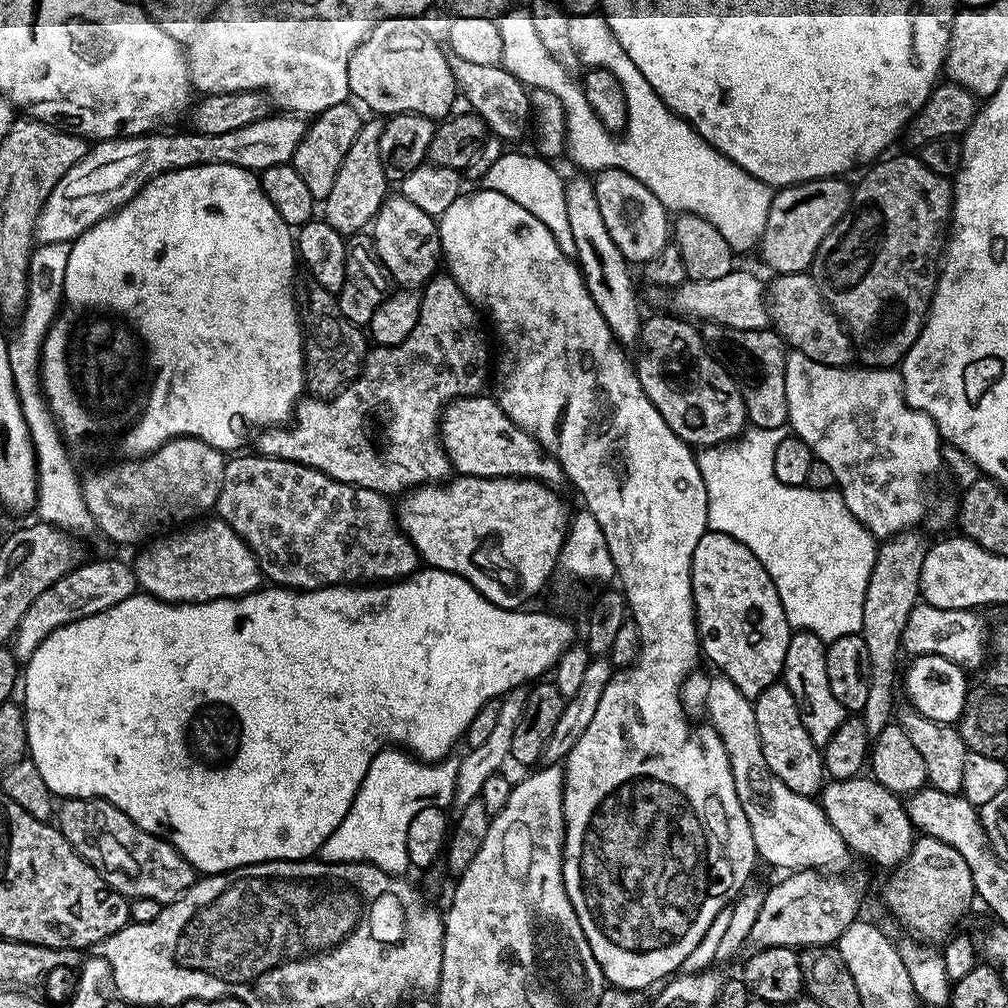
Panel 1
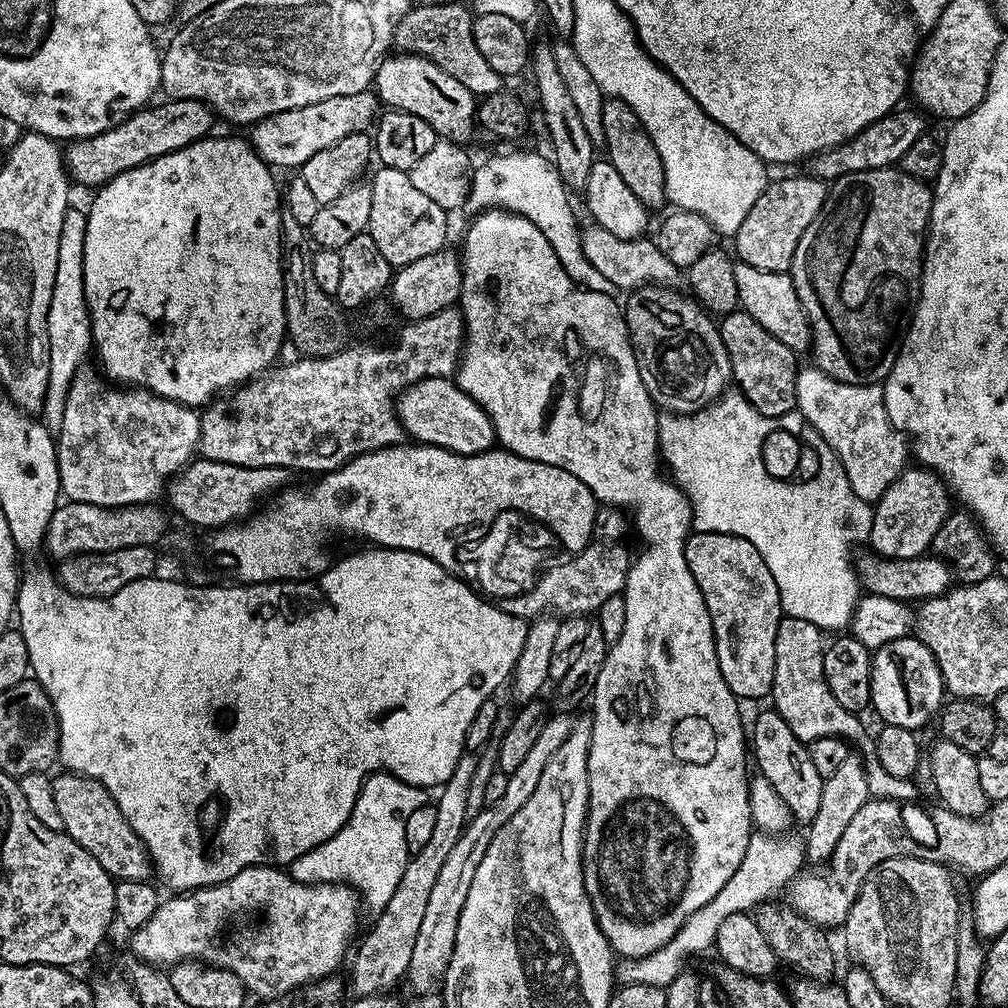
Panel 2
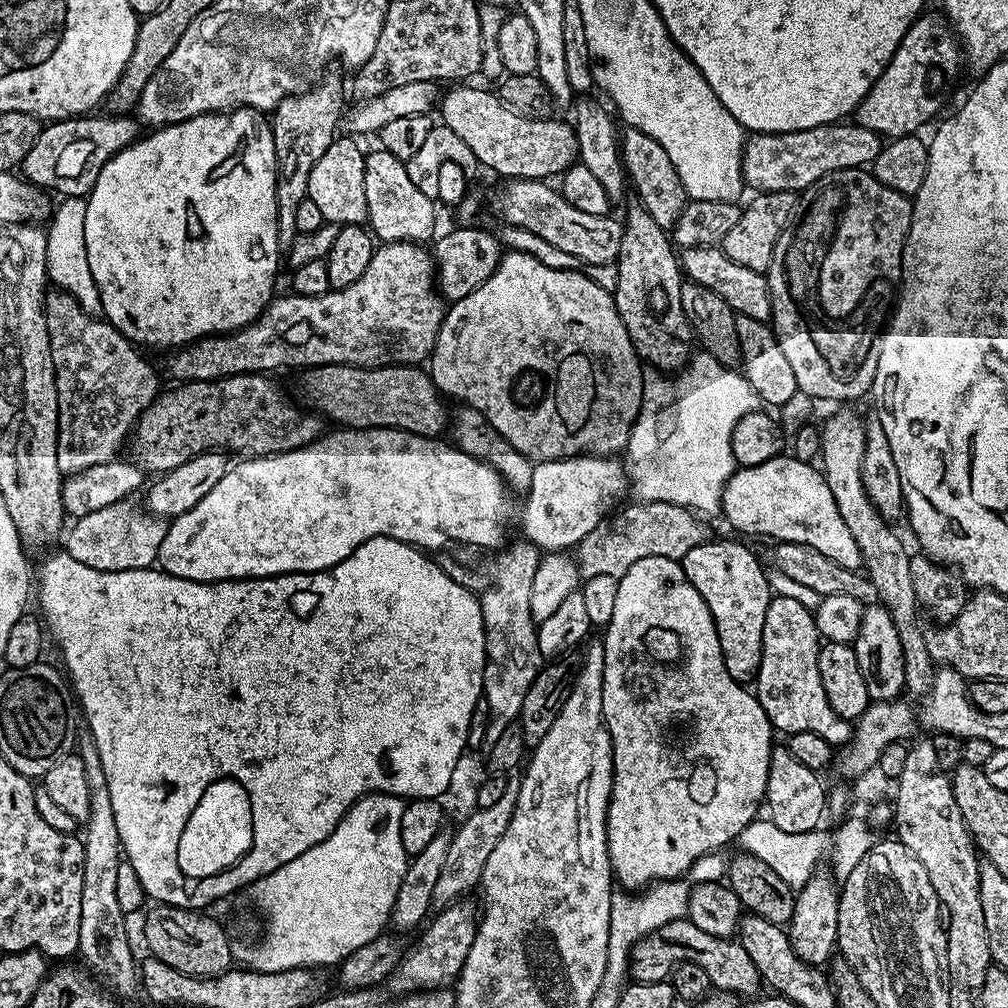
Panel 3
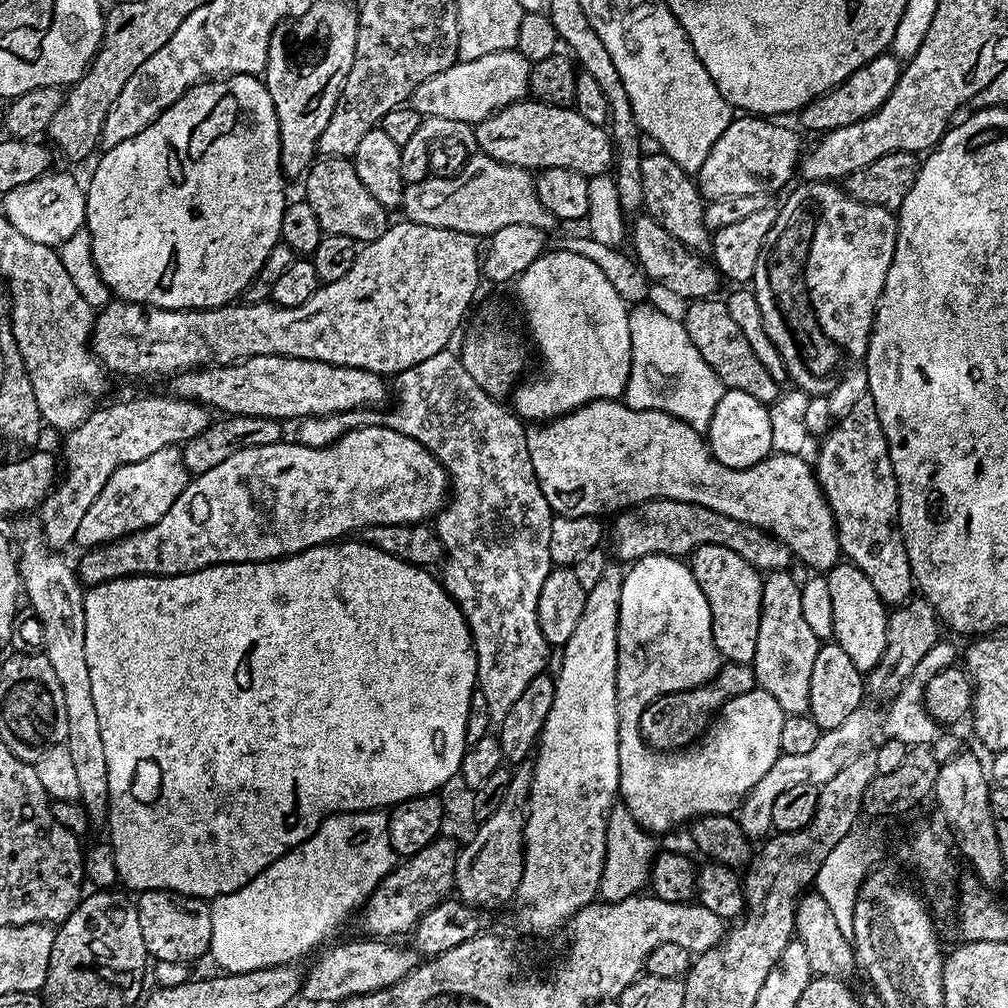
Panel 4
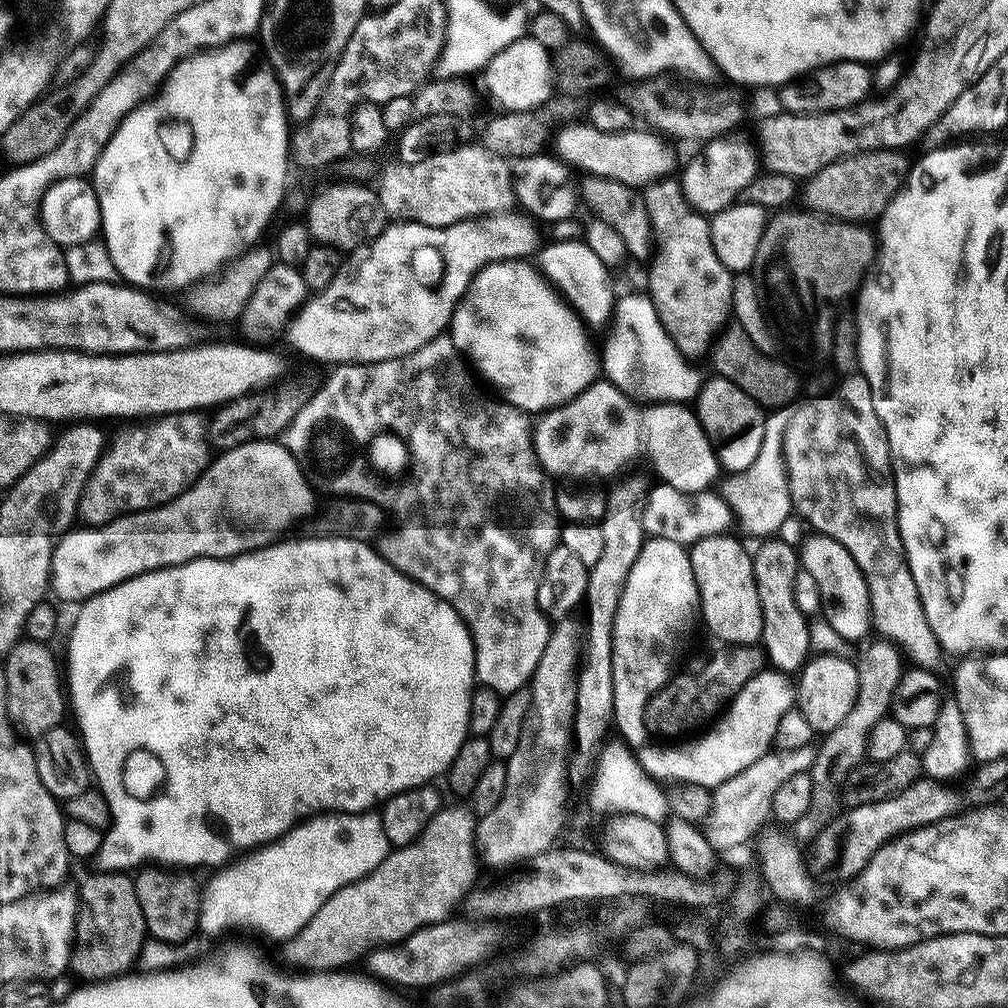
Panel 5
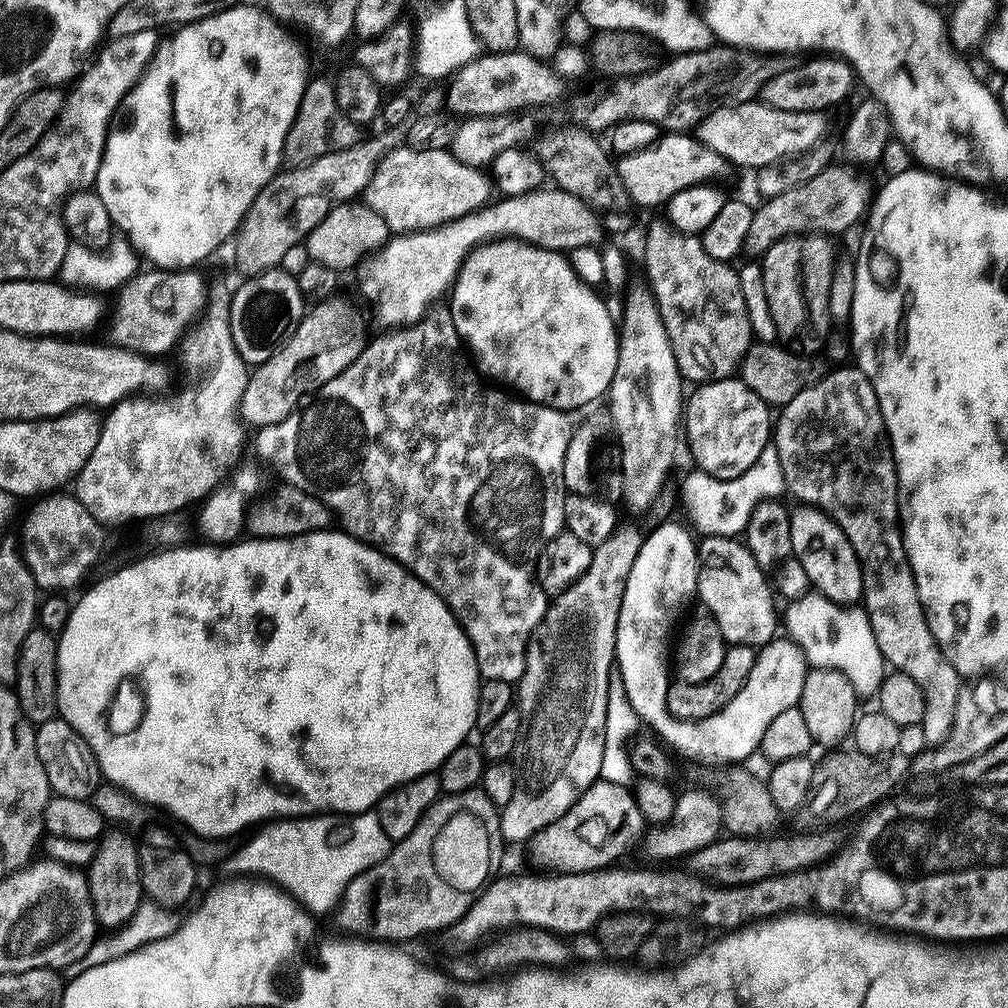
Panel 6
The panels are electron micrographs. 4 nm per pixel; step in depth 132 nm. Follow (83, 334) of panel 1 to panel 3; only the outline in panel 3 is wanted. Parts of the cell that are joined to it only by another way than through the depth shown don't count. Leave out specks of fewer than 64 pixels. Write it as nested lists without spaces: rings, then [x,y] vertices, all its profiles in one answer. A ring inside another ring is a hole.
[[[234,108],[230,112],[208,112],[205,116],[195,116],[177,124],[157,127],[147,136],[141,135],[135,144],[123,148],[98,174],[92,191],[86,199],[86,258],[90,258],[90,274],[98,286],[102,298],[102,316],[113,324],[126,339],[137,346],[149,344],[152,348],[179,350],[206,336],[219,336],[236,332],[248,324],[253,324],[268,309],[274,299],[276,271],[280,268],[280,231],[276,217],[276,155],[274,154],[274,134],[269,117],[256,108]]]

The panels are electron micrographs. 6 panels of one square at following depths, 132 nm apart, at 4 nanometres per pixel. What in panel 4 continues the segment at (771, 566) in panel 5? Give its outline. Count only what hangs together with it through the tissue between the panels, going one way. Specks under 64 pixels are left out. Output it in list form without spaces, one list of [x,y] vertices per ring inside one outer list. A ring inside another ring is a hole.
[[[779,570],[769,572],[763,577],[762,614],[758,626],[758,650],[752,659],[752,667],[756,669],[756,683],[786,714],[804,714],[808,711],[810,702],[810,670],[814,670],[814,658],[818,658],[821,641],[810,630],[806,618],[802,618],[802,596],[800,584],[791,576],[791,571]]]

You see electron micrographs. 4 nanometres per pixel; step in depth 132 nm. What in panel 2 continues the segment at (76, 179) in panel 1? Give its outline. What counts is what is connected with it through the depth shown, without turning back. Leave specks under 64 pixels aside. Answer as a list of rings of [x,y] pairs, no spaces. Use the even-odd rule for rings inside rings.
[[[375,91],[358,94],[342,94],[338,98],[322,98],[322,102],[310,102],[310,106],[298,106],[294,110],[279,112],[264,120],[256,121],[251,129],[250,143],[264,163],[273,169],[292,168],[298,170],[318,150],[342,142],[346,134],[368,132],[377,119],[378,97]]]

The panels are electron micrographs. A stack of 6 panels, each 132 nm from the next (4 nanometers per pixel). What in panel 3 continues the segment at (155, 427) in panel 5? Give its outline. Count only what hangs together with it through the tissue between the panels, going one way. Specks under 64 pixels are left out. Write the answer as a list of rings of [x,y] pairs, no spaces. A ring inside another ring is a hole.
[[[128,498],[119,500],[112,506],[94,510],[94,514],[79,517],[73,523],[76,525],[73,528],[71,525],[66,532],[66,540],[68,536],[66,551],[70,554],[70,558],[82,562],[82,566],[107,572],[153,567],[159,561],[162,538],[168,533],[169,521],[153,516],[143,507],[135,508],[132,502]]]

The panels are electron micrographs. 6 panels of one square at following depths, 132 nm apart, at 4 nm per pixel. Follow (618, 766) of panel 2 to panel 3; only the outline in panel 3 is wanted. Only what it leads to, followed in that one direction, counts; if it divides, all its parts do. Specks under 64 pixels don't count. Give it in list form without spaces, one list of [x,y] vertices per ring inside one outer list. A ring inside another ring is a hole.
[[[505,251],[496,272],[490,274],[490,278],[482,282],[472,293],[467,294],[466,298],[453,303],[445,311],[444,321],[438,330],[438,338],[432,347],[430,375],[441,393],[448,398],[457,396],[463,405],[478,410],[483,414],[484,419],[490,422],[490,426],[494,426],[494,430],[498,430],[498,434],[506,438],[510,446],[514,446],[514,450],[518,450],[533,462],[565,460],[571,456],[585,454],[612,458],[623,453],[628,446],[628,435],[632,433],[632,427],[642,406],[642,386],[644,385],[642,361],[637,356],[636,347],[633,346],[626,326],[618,314],[613,293],[607,292],[600,284],[597,284],[591,275],[584,273],[583,276],[581,272],[570,268],[551,268],[543,265],[530,253]],[[642,558],[642,562],[634,562],[634,566],[630,566],[630,570],[626,575],[619,577],[620,585],[618,586],[618,599],[614,605],[614,618],[610,618],[610,622],[603,629],[604,637],[602,643],[604,646],[604,669],[602,670],[602,715],[604,715],[604,724],[608,727],[608,733],[612,739],[612,793],[608,799],[608,821],[606,822],[606,830],[608,831],[608,857],[612,863],[612,875],[618,881],[619,887],[624,890],[644,890],[653,882],[662,880],[675,880],[683,877],[686,873],[692,872],[693,864],[696,859],[702,858],[708,853],[719,853],[724,850],[728,843],[735,841],[739,837],[740,832],[752,820],[757,819],[759,810],[761,811],[761,801],[764,800],[764,791],[766,790],[766,782],[768,781],[768,767],[770,766],[770,758],[774,747],[774,729],[772,723],[766,718],[766,710],[762,710],[762,706],[756,701],[755,695],[751,691],[748,692],[743,683],[734,678],[730,678],[730,674],[726,670],[726,662],[722,658],[719,647],[704,648],[704,624],[706,628],[706,617],[708,616],[708,607],[702,598],[702,594],[698,594],[698,590],[694,590],[694,586],[686,578],[683,567],[675,560],[667,560],[666,558]]]

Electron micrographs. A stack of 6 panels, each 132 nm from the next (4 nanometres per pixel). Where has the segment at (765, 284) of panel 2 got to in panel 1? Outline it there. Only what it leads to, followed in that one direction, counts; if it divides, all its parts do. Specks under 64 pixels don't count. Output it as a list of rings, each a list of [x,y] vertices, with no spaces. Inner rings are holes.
[[[785,272],[775,277],[773,284],[769,283],[766,288],[766,299],[768,301],[768,315],[771,327],[777,336],[784,341],[789,349],[806,354],[819,364],[825,364],[831,368],[846,368],[853,363],[854,345],[848,334],[847,328],[832,312],[832,307],[822,298],[818,286],[813,282],[808,272]]]

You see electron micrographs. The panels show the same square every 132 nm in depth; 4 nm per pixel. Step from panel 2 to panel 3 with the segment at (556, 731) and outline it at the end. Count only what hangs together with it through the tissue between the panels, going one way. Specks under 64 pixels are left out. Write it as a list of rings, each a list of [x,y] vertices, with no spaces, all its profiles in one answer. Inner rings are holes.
[[[509,779],[505,794],[494,806],[486,809],[477,808],[472,814],[459,821],[460,829],[452,832],[450,850],[446,850],[446,862],[442,865],[442,874],[438,877],[438,883],[434,885],[432,903],[437,909],[441,910],[449,904],[456,903],[468,894],[472,887],[475,889],[479,885],[486,866],[486,858],[494,854],[494,846],[498,846],[502,834],[506,834],[506,826],[510,826],[510,818],[518,802],[519,790],[519,779]]]

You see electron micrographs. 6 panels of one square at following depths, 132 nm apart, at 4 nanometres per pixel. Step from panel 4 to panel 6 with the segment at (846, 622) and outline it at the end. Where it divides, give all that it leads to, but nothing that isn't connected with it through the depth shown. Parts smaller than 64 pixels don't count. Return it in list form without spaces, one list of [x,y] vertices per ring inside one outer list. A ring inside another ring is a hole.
[[[804,502],[799,506],[793,507],[790,512],[790,542],[792,543],[792,556],[798,562],[802,562],[802,570],[806,570],[806,578],[809,585],[815,591],[819,592],[836,604],[852,606],[863,597],[864,583],[862,582],[862,570],[858,558],[854,554],[854,550],[850,546],[850,542],[846,538],[846,534],[836,525],[836,521],[832,519],[828,513],[823,512],[822,515],[810,514],[813,505]]]

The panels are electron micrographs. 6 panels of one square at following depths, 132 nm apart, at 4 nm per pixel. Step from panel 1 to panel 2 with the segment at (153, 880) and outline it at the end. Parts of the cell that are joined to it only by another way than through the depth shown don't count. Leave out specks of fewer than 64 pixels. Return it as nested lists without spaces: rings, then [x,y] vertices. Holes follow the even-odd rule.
[[[64,770],[61,773],[61,776],[52,776],[52,785],[54,803],[61,814],[65,834],[78,842],[78,846],[82,846],[82,850],[86,850],[90,858],[98,858],[98,866],[110,873],[113,881],[148,880],[154,872],[152,857],[106,786],[77,772]]]

